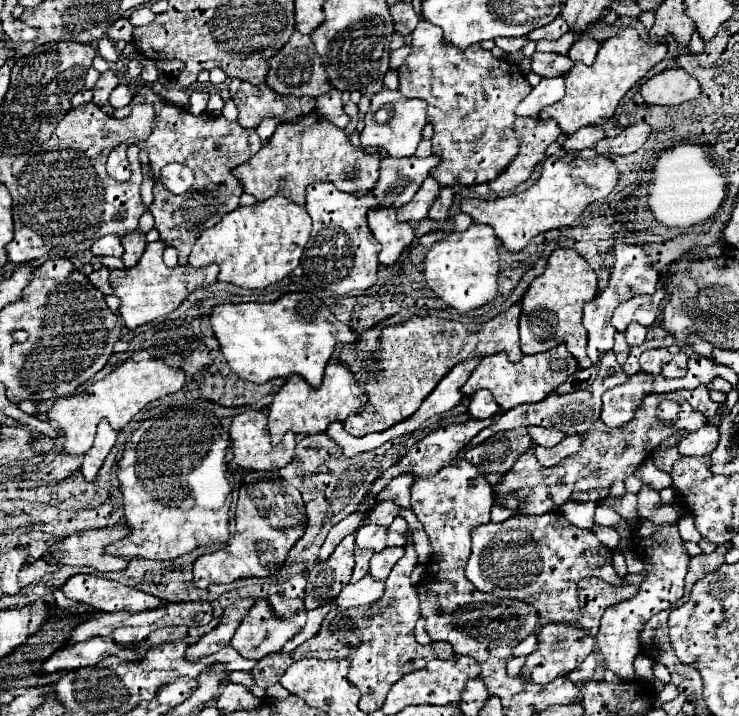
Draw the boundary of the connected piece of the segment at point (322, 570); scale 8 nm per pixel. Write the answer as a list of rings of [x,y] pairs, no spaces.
[[[346,536],[338,548],[330,554],[330,558],[322,564],[316,564],[308,572],[308,584],[306,584],[306,608],[318,608],[332,598],[336,598],[338,590],[348,584],[352,568],[354,568],[354,544],[356,536]]]

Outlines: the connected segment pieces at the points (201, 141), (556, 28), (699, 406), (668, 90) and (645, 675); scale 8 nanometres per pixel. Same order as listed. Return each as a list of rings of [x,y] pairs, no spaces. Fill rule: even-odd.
[[[143,86],[134,95],[129,105],[114,112],[114,118],[124,118],[130,114],[132,107],[138,103],[154,104],[158,110],[158,126],[156,132],[144,142],[144,149],[149,155],[156,188],[154,188],[154,202],[150,204],[150,212],[154,216],[154,228],[160,232],[160,240],[168,246],[178,250],[178,262],[188,264],[188,254],[192,250],[194,240],[198,234],[210,226],[214,226],[224,214],[238,208],[238,200],[242,184],[232,174],[234,166],[246,162],[262,148],[262,140],[256,130],[242,128],[238,122],[228,122],[224,116],[212,116],[210,112],[202,112],[200,116],[192,116],[186,108],[168,104],[162,100],[160,94],[152,92],[150,87]],[[180,162],[192,168],[196,180],[194,186],[184,196],[174,196],[168,188],[162,188],[160,172],[166,164]]]
[[[556,16],[550,24],[546,24],[546,26],[542,26],[542,28],[536,28],[534,32],[530,32],[528,34],[528,38],[530,40],[534,40],[534,42],[538,42],[538,40],[558,40],[562,34],[566,34],[570,28],[568,28],[568,24],[566,24],[566,20],[564,18],[560,18],[560,16]]]
[[[704,384],[698,386],[698,388],[694,388],[694,390],[682,390],[682,396],[690,402],[690,406],[692,406],[694,410],[704,412],[706,416],[710,416],[710,424],[720,424],[720,418],[714,418],[718,404],[710,400],[708,388],[706,388]]]
[[[672,68],[648,78],[640,86],[640,94],[646,104],[672,106],[698,98],[700,94],[692,94],[692,86],[700,86],[696,78],[692,78],[682,68]]]
[[[638,654],[636,662],[634,662],[634,668],[636,668],[636,680],[642,680],[642,682],[650,682],[654,678],[652,674],[652,666],[654,666],[654,660],[644,656],[644,654]]]

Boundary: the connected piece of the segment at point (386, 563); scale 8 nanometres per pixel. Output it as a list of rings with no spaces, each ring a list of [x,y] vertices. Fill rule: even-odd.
[[[384,548],[382,552],[374,554],[370,560],[370,570],[368,574],[374,580],[386,580],[392,566],[402,558],[402,548]]]

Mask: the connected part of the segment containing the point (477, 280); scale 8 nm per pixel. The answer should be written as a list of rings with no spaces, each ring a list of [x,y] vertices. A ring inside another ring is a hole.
[[[472,224],[464,232],[450,232],[444,240],[434,242],[424,258],[424,278],[428,288],[442,298],[450,308],[468,312],[490,302],[496,292],[498,280],[498,238],[486,224]]]

